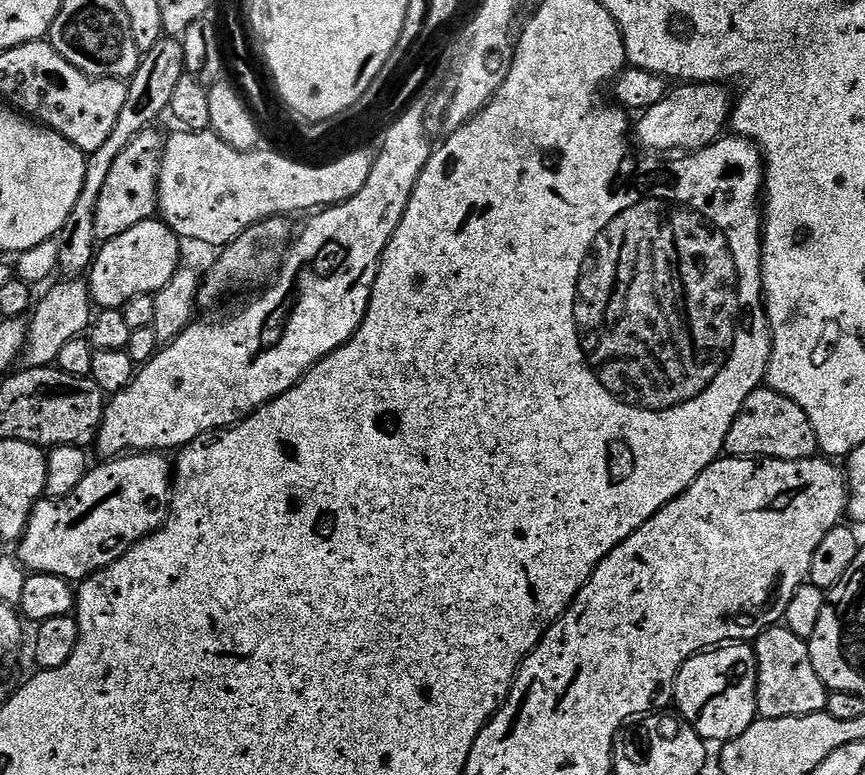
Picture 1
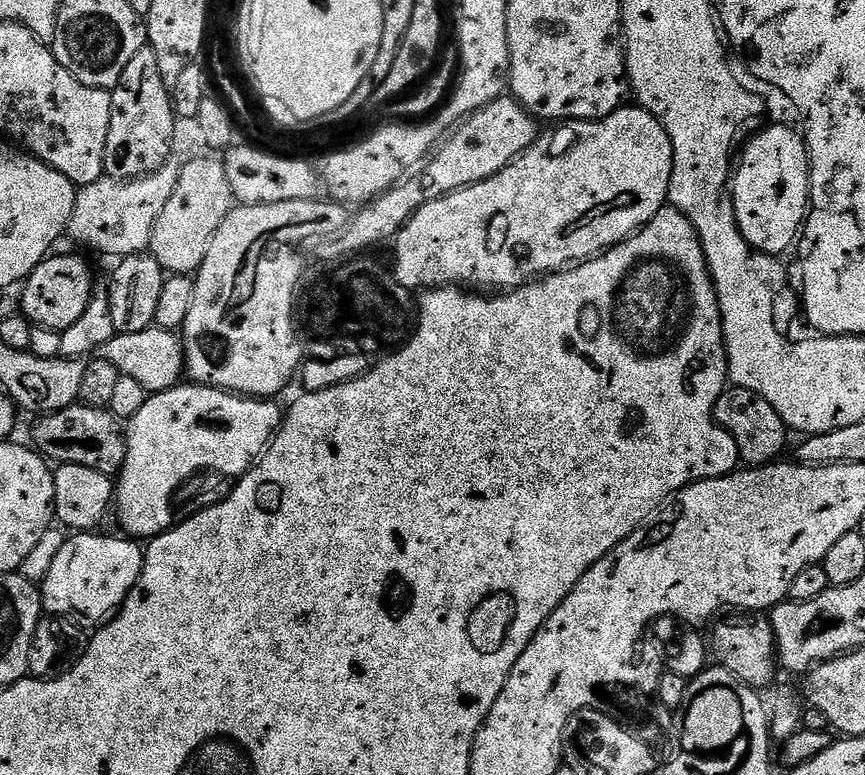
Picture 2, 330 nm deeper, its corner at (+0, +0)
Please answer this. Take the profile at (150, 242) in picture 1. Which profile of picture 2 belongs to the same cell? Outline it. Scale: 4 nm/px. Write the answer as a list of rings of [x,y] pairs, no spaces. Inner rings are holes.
[[[49,255],[43,260],[28,279],[23,281],[20,292],[20,308],[22,315],[31,320],[38,328],[48,328],[51,332],[62,333],[82,314],[86,314],[86,306],[90,306],[94,285],[92,285],[92,268],[80,256]]]

